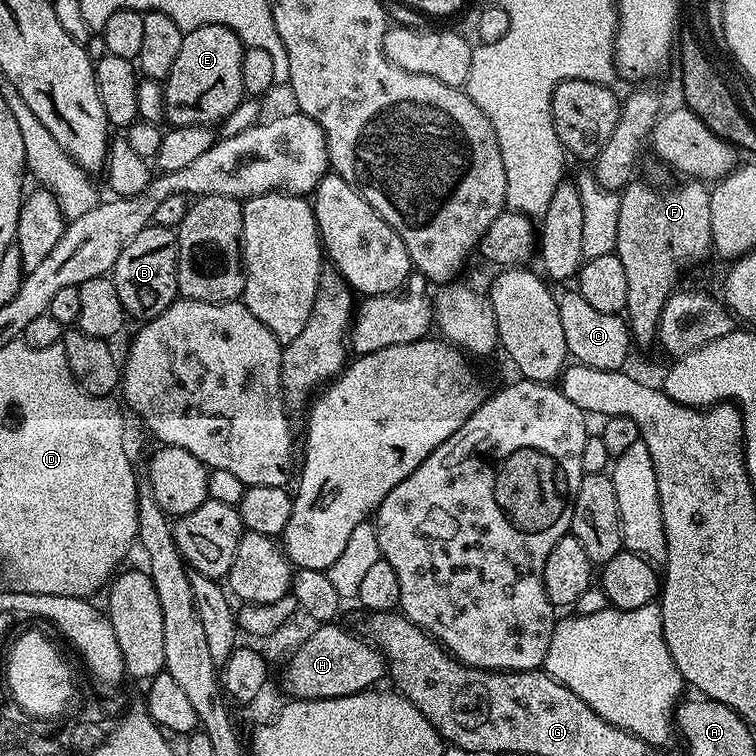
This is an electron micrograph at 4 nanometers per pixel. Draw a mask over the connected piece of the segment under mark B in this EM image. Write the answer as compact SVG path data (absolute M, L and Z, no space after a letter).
M157 224L146 226L124 245L118 262L112 267L110 279L122 298L122 306L129 317L136 322L152 320L166 310L178 298L176 287L176 232Z

